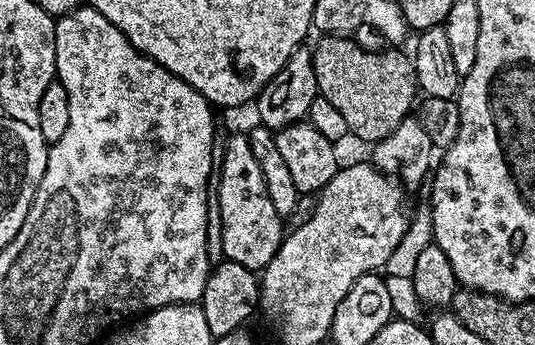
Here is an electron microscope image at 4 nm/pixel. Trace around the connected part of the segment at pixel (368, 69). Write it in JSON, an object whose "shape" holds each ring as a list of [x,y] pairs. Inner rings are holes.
{"shape":[[[325,35],[320,40],[312,54],[317,93],[340,111],[352,138],[375,144],[388,137],[415,107],[419,93],[415,61],[398,48],[367,51],[351,37]]]}

